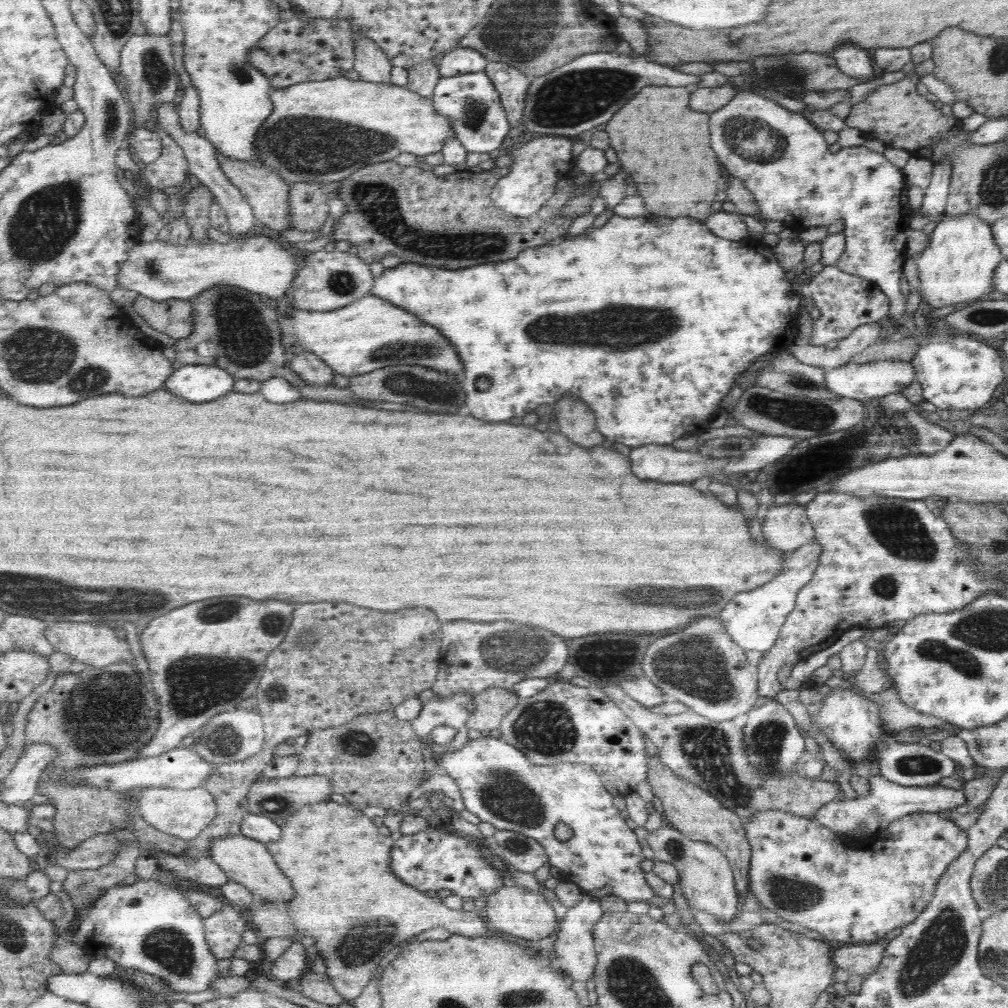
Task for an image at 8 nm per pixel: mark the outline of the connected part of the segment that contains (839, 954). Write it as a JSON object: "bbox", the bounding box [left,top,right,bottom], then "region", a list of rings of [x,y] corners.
{"bbox":[831,943,885,978],"region":[[[879,943],[848,944],[836,949],[831,957],[840,970],[865,978],[881,963],[884,949],[885,947]]]}

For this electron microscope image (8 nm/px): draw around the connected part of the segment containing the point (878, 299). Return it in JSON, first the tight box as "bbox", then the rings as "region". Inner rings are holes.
{"bbox":[806,265,891,345],"region":[[[837,265],[824,267],[806,284],[806,294],[812,298],[820,310],[820,317],[814,320],[812,332],[806,338],[809,344],[825,345],[832,340],[840,340],[850,336],[850,332],[862,324],[878,323],[888,317],[891,307],[887,294],[879,290],[866,290],[866,280],[853,277],[838,268]]]}

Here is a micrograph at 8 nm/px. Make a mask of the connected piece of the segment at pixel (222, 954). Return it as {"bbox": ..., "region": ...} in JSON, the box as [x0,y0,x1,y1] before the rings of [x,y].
{"bbox":[203,904,247,960],"region":[[[230,904],[203,919],[205,940],[211,953],[220,960],[232,958],[242,941],[242,932],[247,928],[246,916]]]}

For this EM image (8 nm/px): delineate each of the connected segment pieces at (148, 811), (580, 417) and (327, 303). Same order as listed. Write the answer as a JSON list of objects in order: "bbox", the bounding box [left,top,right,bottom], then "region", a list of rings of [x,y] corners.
[{"bbox":[137,786,217,840],"region":[[[203,786],[190,790],[180,790],[170,787],[141,788],[137,799],[140,816],[158,830],[177,836],[184,840],[197,837],[200,831],[208,826],[217,814],[217,804],[210,791]]]},{"bbox":[550,394,604,448],"region":[[[571,394],[550,408],[550,412],[556,415],[560,432],[570,438],[570,442],[582,446],[582,448],[594,448],[604,442],[604,436],[594,428],[596,420],[594,414],[581,400],[574,400]]]},{"bbox":[289,249,375,312],"region":[[[321,249],[320,251],[308,253],[305,257],[305,266],[302,266],[302,269],[296,274],[296,278],[292,280],[289,292],[289,299],[295,302],[294,304],[298,306],[298,309],[328,312],[342,308],[343,306],[348,306],[356,302],[359,298],[371,294],[375,277],[372,275],[369,266],[352,252],[327,252]]]}]

